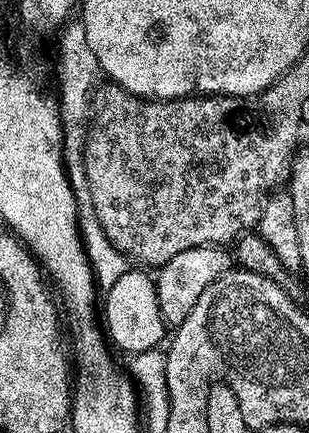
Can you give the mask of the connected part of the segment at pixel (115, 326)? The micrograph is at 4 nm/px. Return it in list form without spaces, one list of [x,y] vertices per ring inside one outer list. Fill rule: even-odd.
[[[128,268],[126,272],[115,277],[110,288],[105,291],[104,323],[105,331],[111,340],[122,350],[137,354],[159,347],[166,338],[166,323],[159,310],[157,283],[142,268]]]

